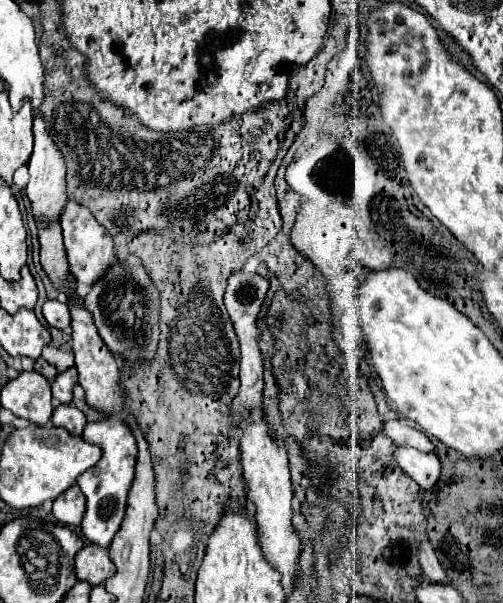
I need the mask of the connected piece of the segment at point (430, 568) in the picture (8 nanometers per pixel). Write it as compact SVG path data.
M425 541L421 545L421 551L417 551L417 553L419 553L419 563L421 563L421 569L423 569L423 575L429 577L429 581L449 583L449 579L447 579L447 575L445 575L445 571L443 571L443 567L441 567L441 563L439 563L429 541Z

